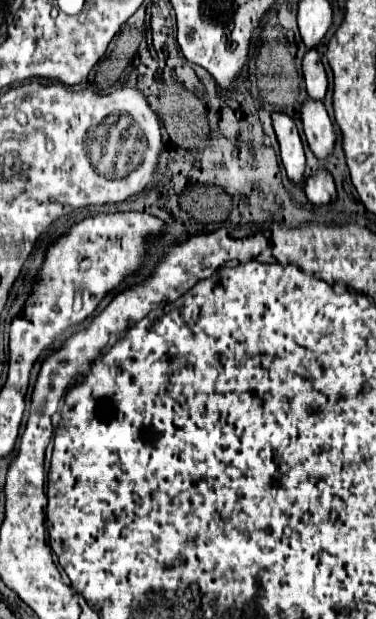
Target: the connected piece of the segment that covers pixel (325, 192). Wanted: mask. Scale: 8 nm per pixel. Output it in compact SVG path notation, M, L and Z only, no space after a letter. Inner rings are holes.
M318 171L312 177L308 177L306 185L304 185L304 191L306 191L306 197L310 199L310 203L316 205L316 207L336 201L334 179L328 171Z

